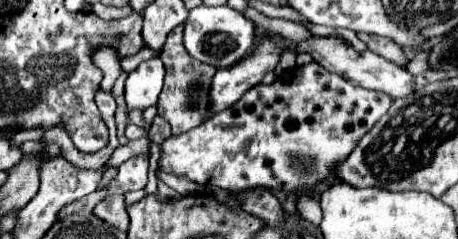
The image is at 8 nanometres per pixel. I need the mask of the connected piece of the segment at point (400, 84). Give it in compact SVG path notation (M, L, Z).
M314 37L314 39L310 39L306 43L300 43L300 45L294 45L292 41L288 41L288 45L296 47L298 53L310 53L316 63L320 63L322 67L326 67L332 73L338 73L338 75L346 77L346 81L350 81L352 85L360 85L364 89L382 91L382 93L386 93L392 99L408 97L410 93L414 93L416 79L406 69L402 69L398 65L392 65L390 61L386 61L384 57L380 57L380 55L368 51L368 49L358 53L352 47L348 47L342 39L336 39L336 37Z

